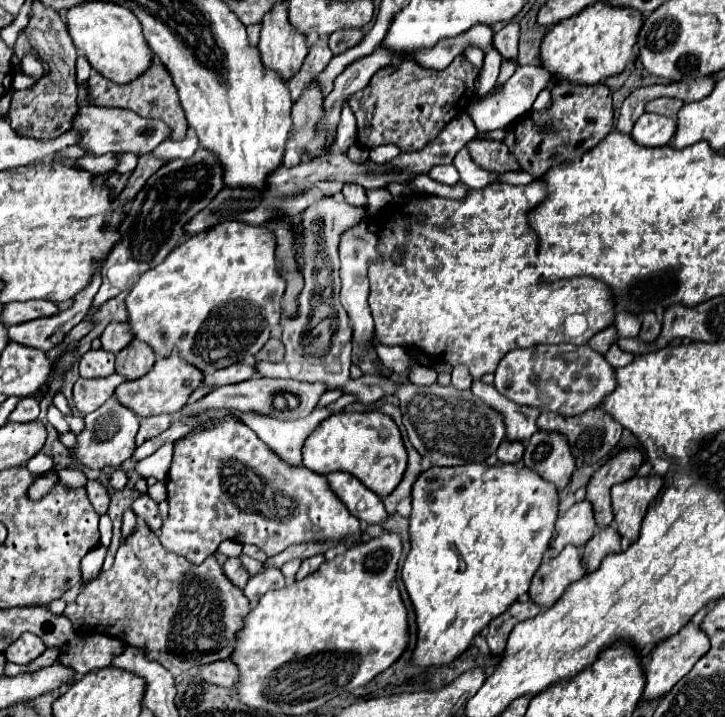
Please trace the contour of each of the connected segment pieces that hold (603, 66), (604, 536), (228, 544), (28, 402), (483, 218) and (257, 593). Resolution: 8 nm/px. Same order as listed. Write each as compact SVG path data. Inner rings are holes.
M593 3L591 7L585 7L581 11L581 15L573 15L565 21L559 21L557 25L553 25L547 35L541 41L541 65L557 79L563 83L587 83L587 85L595 85L601 79L619 75L629 61L635 59L635 43L637 43L637 33L643 25L643 17L637 9L631 7L611 7L607 3Z
M609 525L605 529L599 529L591 541L587 541L587 545L583 547L583 565L587 567L589 573L593 573L595 569L599 569L601 561L611 555L611 553L619 553L621 551L621 537L615 533L615 529Z
M229 539L223 541L219 545L218 551L227 556L228 558L231 558L240 556L242 554L242 548L243 545L241 543L237 543L237 541L231 541Z
M27 397L27 399L19 401L15 411L9 415L9 421L29 423L29 421L35 421L37 415L39 415L39 401L35 397Z
M533 181L529 185L497 185L491 183L483 189L467 189L467 195L463 199L445 199L439 195L413 195L407 203L403 203L401 207L393 207L391 213L387 215L381 231L379 231L379 243L377 243L377 251L381 253L379 261L373 261L369 265L369 283L371 283L371 295L369 295L369 307L373 311L373 319L375 319L375 335L379 339L381 345L399 345L405 349L415 349L419 353L425 353L431 359L443 361L445 355L445 363L457 367L457 365L465 365L473 377L473 381L479 381L485 373L495 373L501 357L505 357L511 349L517 347L533 347L539 343L547 343L547 345L573 343L574 345L585 345L587 341L599 333L601 329L609 327L613 323L615 311L613 311L613 297L607 289L605 283L593 279L593 277L579 277L572 279L561 279L561 281L553 281L553 283L543 283L537 281L537 277L533 275L533 263L535 263L535 251L537 251L537 239L533 235L533 231L527 225L527 213L537 207L537 203L541 203L545 199L545 185L541 185L541 181ZM393 251L403 251L401 255L401 263L393 263Z
M265 569L249 579L243 593L255 605L261 595L265 595L267 591L273 591L273 589L281 589L283 585L285 585L285 577L279 569Z

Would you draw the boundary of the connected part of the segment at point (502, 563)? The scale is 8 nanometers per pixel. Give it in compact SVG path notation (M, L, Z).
M463 465L429 467L411 487L413 513L409 517L411 551L403 563L403 583L415 607L417 645L409 663L419 669L453 663L489 623L519 595L529 591L531 579L553 535L559 495L531 469L519 465Z

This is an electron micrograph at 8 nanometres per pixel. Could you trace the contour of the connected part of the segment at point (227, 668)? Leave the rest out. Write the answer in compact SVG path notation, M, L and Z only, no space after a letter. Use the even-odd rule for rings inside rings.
M213 661L209 665L203 665L199 669L199 675L203 681L211 685L221 685L221 687L233 687L237 683L237 667L229 661Z

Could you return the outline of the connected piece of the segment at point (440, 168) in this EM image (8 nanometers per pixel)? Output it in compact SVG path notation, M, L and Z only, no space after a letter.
M435 165L429 171L429 177L439 181L439 183L445 183L445 185L459 183L459 173L457 173L457 169L453 165Z

